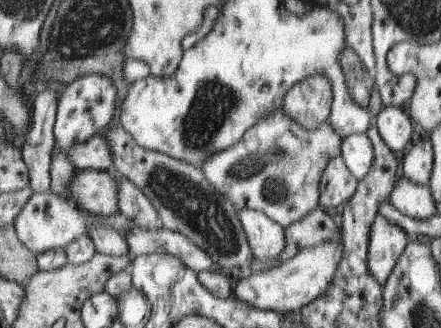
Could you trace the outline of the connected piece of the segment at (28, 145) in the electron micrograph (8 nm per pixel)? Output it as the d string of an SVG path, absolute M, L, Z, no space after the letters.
M46 89L36 97L33 113L33 123L28 131L28 137L21 148L21 155L25 157L25 164L30 169L30 187L34 193L46 193L52 189L52 177L49 175L52 167L52 154L55 140L53 137L53 126L57 118L57 92Z

